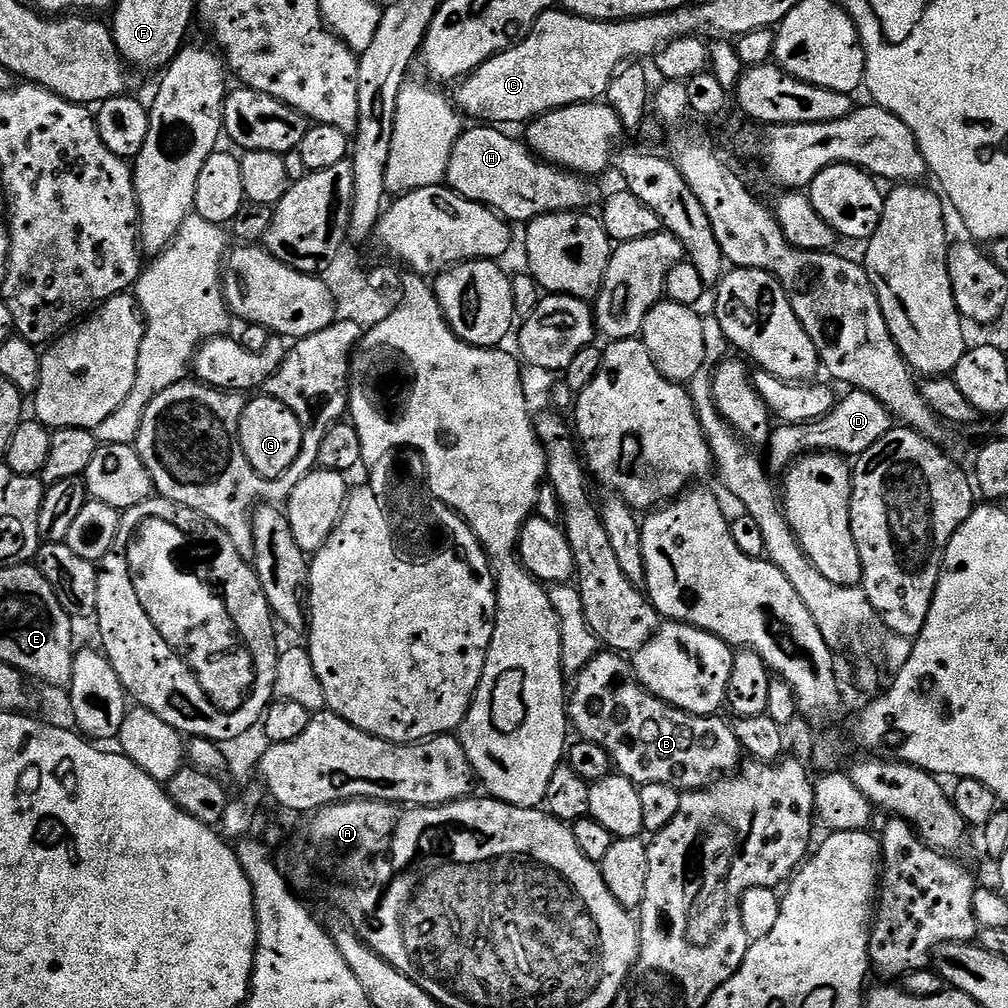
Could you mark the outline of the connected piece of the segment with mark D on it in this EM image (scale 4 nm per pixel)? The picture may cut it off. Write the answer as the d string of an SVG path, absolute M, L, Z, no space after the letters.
M856 389L846 394L848 395L842 396L837 401L831 412L814 423L777 425L769 433L768 443L764 450L766 451L764 460L769 469L785 471L804 455L817 451L855 458L865 453L870 446L894 427L892 413L886 410L873 395Z

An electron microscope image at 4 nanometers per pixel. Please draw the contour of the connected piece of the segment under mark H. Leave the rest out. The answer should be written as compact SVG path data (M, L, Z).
M472 127L461 132L458 142L454 142L454 154L450 154L450 166L446 177L447 187L462 198L484 204L492 211L499 212L509 222L517 222L516 220L527 222L551 212L592 210L592 207L595 209L601 203L602 191L600 192L595 179L578 176L575 172L566 172L563 168L557 168L555 164L545 164L534 155L523 139L515 140L499 127Z

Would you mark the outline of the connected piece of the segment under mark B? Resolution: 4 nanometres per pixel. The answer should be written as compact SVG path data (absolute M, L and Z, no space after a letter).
M601 650L597 652L593 660L591 660L581 672L575 673L574 680L576 680L576 689L574 689L573 692L571 689L570 703L567 705L571 727L575 729L575 731L577 728L577 730L581 732L579 735L583 737L583 739L589 740L591 744L602 746L602 750L606 750L606 754L611 758L615 771L619 773L619 775L631 780L632 783L637 786L642 784L669 784L681 790L695 790L705 787L717 774L731 773L733 769L741 763L740 756L742 757L742 749L738 738L734 734L732 725L727 719L725 721L720 720L721 717L719 715L689 716L688 713L682 711L682 709L675 708L673 704L667 704L662 698L650 694L637 682L632 671L631 663L629 663L623 655L611 650Z

